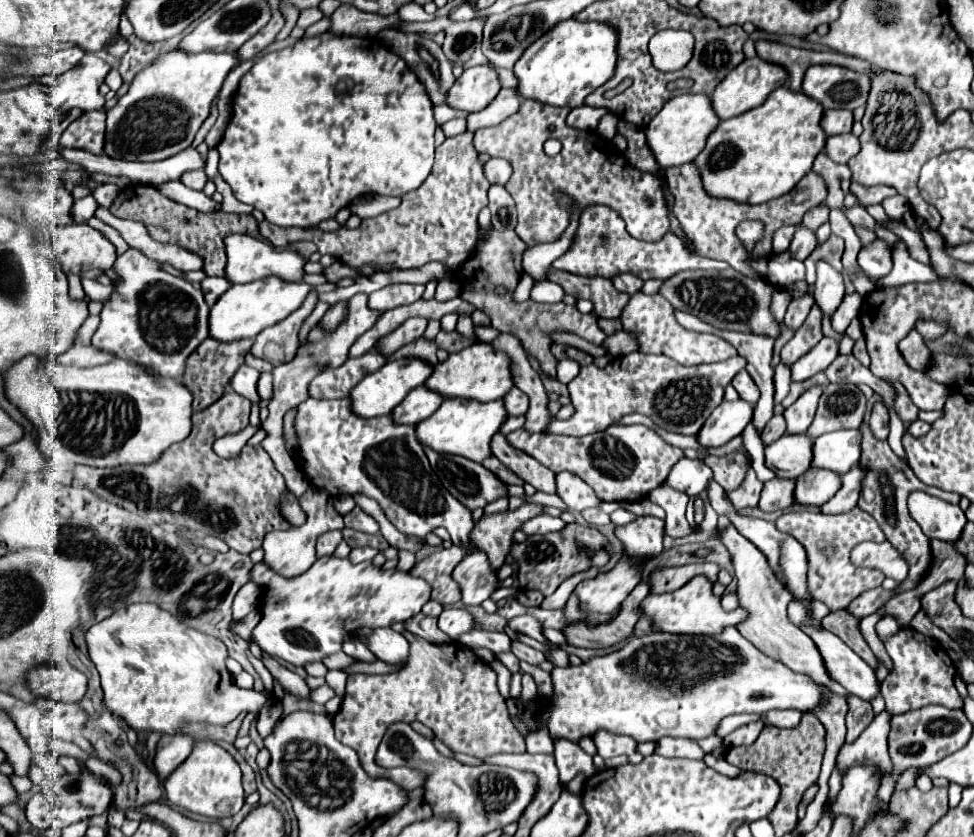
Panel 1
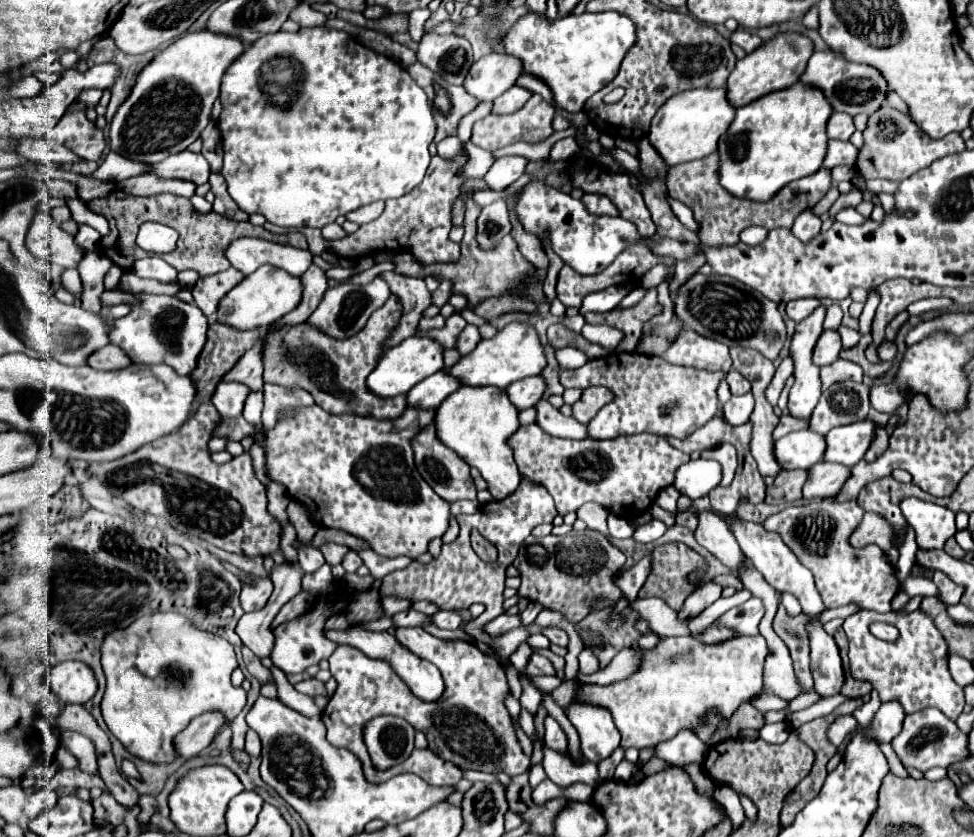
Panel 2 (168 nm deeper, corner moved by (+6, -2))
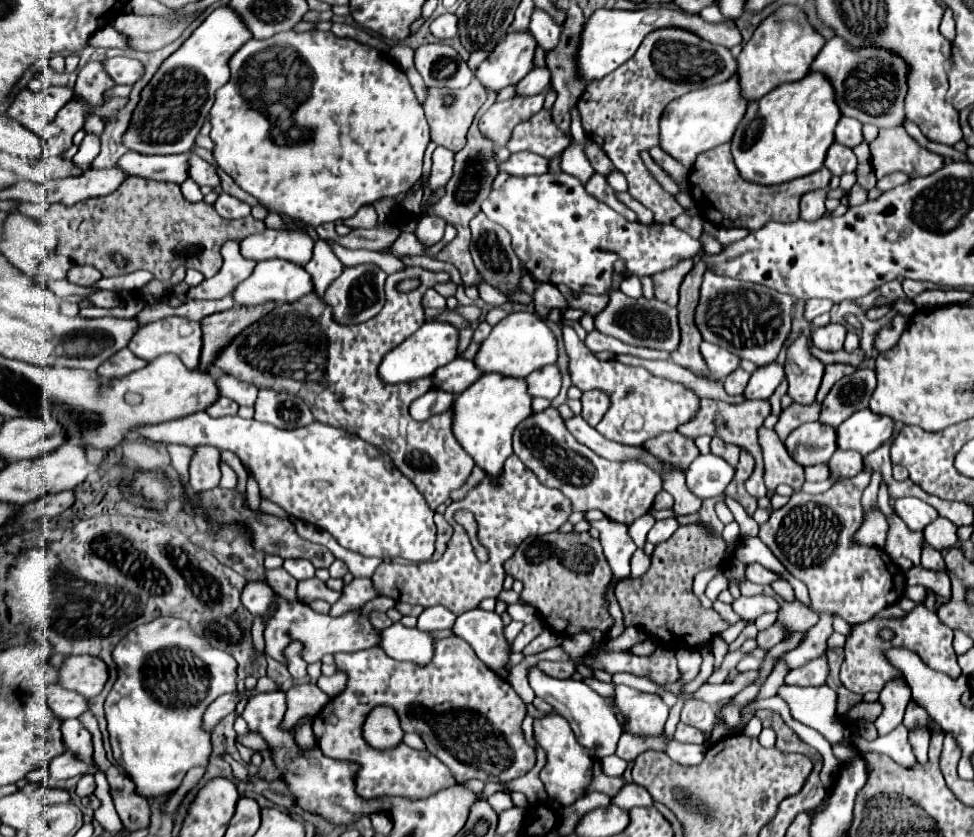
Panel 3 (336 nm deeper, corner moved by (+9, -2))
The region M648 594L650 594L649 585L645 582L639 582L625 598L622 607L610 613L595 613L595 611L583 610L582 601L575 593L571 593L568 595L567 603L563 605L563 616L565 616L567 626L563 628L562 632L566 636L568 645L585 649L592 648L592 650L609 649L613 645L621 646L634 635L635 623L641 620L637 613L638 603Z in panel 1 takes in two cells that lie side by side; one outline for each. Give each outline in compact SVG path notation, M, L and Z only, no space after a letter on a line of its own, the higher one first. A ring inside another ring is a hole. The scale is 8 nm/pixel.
M639 582L622 603L622 612L606 625L587 626L584 624L563 628L568 645L579 648L599 650L613 645L621 646L634 635L635 623L641 620L637 613L638 603L650 594L649 585Z
M575 593L568 595L567 603L563 605L563 616L567 626L584 624L587 626L606 625L614 621L622 612L622 607L615 609L610 613L595 613L595 611L585 611L582 607L582 601Z

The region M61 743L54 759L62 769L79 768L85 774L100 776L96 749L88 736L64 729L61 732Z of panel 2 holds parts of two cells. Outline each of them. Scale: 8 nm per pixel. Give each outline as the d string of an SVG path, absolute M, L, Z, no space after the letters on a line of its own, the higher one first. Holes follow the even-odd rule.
M64 729L61 743L77 759L77 768L85 774L100 776L95 746L84 734Z
M60 744L58 746L55 761L60 764L62 769L71 769L71 768L77 768L77 759L63 746L63 744Z

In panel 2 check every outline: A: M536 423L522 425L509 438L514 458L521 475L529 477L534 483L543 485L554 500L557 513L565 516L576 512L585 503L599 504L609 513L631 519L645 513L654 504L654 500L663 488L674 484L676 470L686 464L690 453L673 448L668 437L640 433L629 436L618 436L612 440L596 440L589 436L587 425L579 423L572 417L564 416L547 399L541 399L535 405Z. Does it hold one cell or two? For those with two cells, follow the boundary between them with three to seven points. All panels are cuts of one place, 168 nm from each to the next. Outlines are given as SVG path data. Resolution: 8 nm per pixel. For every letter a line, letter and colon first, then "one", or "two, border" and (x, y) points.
A: two, border (536, 422), (552, 435), (574, 439), (590, 438)

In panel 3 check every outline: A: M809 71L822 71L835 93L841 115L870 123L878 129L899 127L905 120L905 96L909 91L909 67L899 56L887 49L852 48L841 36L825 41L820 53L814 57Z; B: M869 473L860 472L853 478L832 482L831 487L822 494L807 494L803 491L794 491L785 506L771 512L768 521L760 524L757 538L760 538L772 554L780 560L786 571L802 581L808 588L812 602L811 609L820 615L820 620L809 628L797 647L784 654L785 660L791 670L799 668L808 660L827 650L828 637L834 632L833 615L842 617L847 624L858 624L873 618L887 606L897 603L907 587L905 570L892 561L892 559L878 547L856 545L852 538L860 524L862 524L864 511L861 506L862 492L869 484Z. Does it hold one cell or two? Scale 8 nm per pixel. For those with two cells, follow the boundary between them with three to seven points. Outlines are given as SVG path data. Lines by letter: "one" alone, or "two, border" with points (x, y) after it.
A: one
B: one

